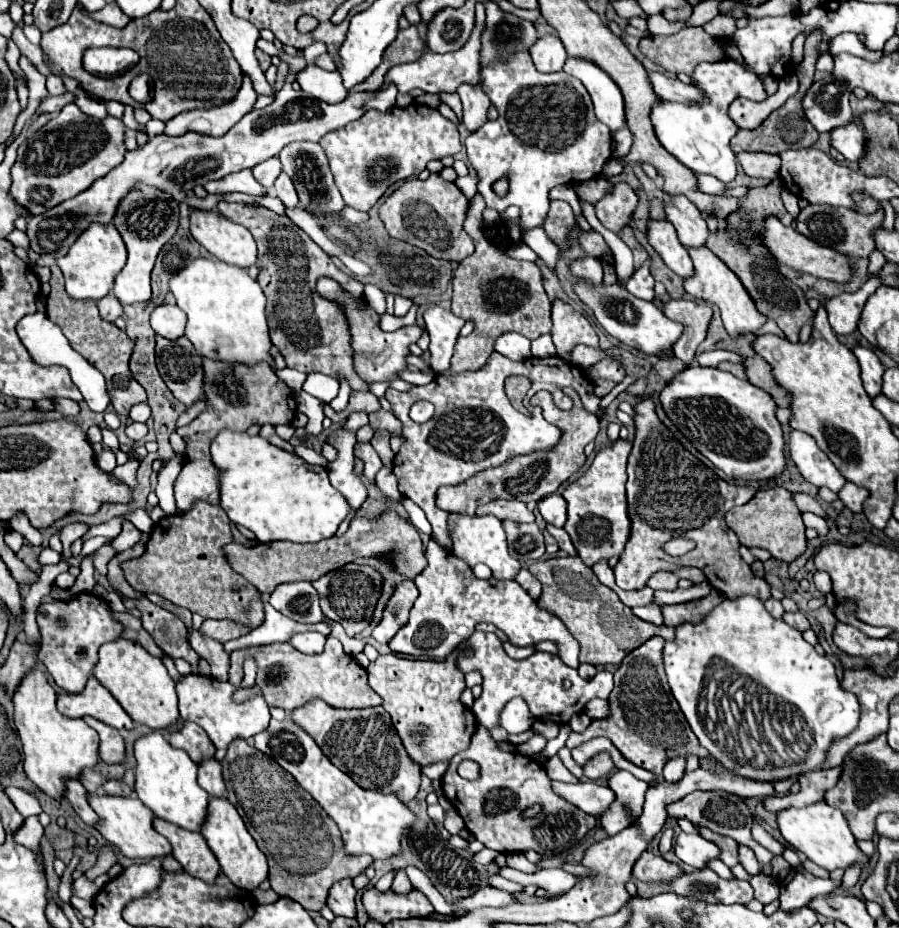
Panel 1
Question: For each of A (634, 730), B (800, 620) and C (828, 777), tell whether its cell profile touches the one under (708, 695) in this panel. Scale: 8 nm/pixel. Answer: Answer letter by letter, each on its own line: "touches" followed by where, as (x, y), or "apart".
A: touches (678, 703)
B: touches (791, 626)
C: touches (809, 771)

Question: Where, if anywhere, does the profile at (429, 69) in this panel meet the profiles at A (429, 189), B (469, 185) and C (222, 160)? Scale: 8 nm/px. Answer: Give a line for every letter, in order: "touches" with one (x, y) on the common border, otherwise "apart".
A: apart
B: apart
C: touches (385, 89)

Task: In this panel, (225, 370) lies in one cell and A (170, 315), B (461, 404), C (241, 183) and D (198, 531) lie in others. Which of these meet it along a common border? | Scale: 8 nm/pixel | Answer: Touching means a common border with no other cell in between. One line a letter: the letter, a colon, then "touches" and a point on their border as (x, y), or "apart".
A: apart
B: apart
C: apart
D: touches (194, 503)

